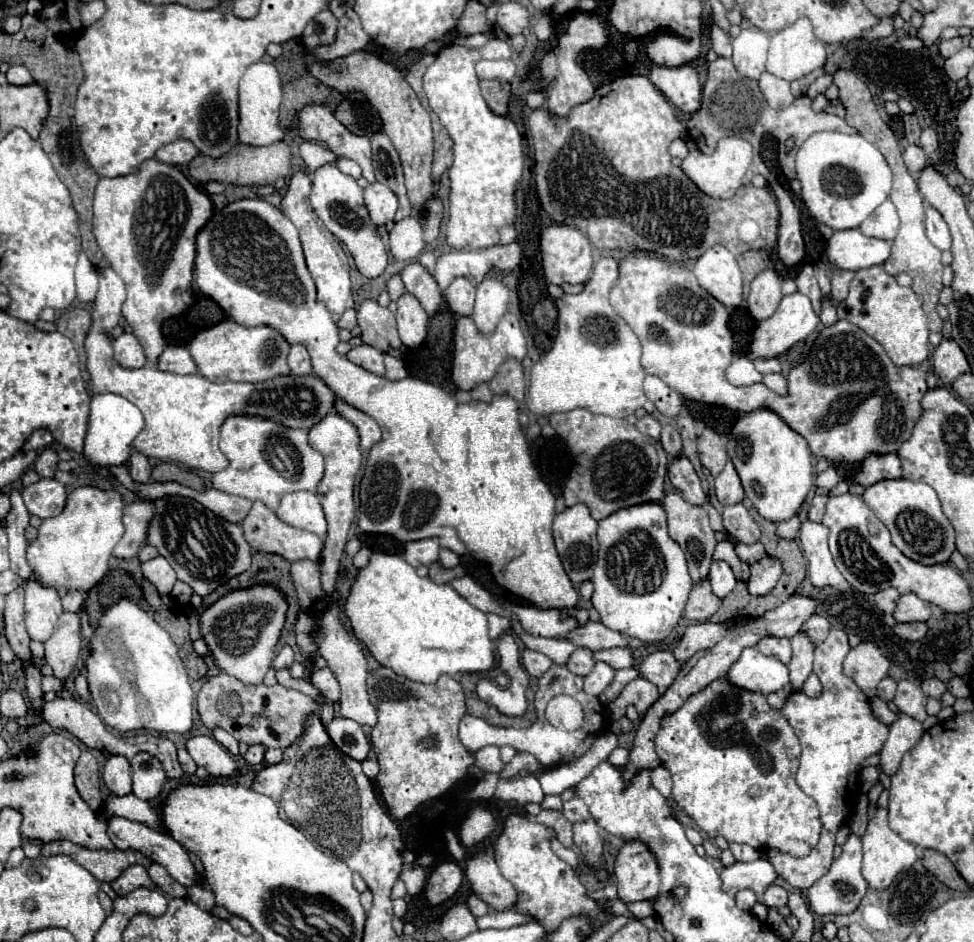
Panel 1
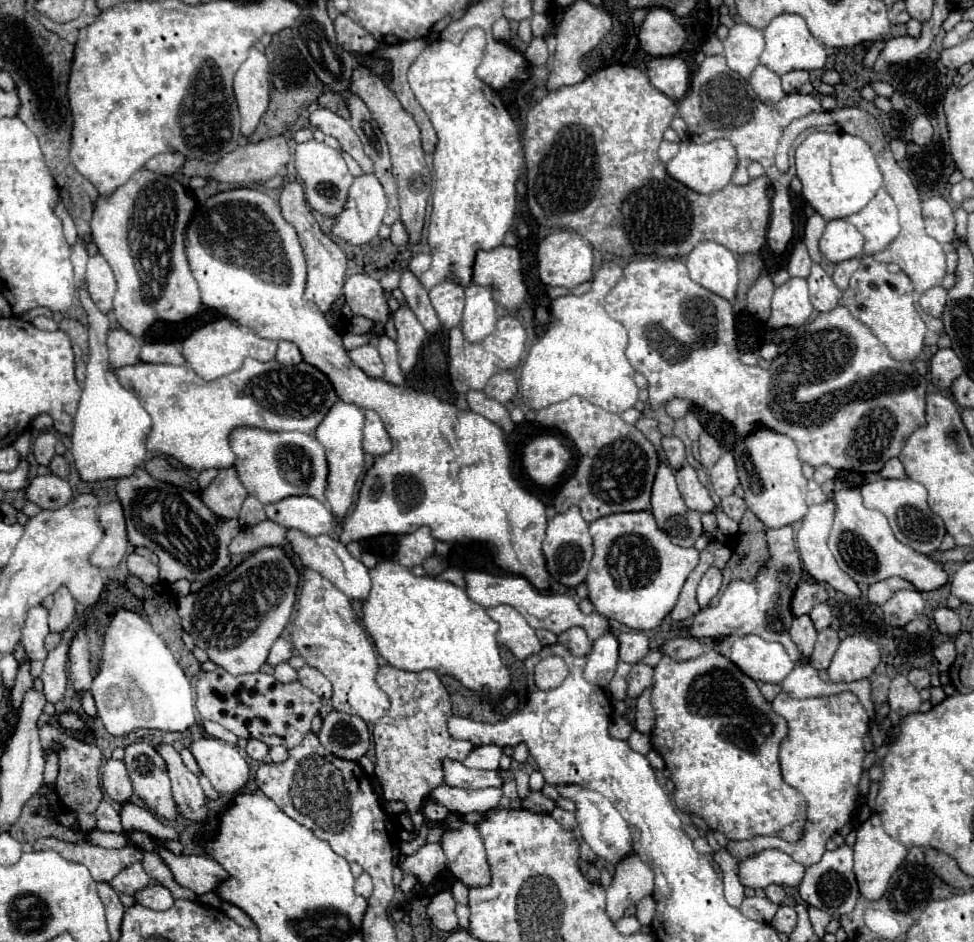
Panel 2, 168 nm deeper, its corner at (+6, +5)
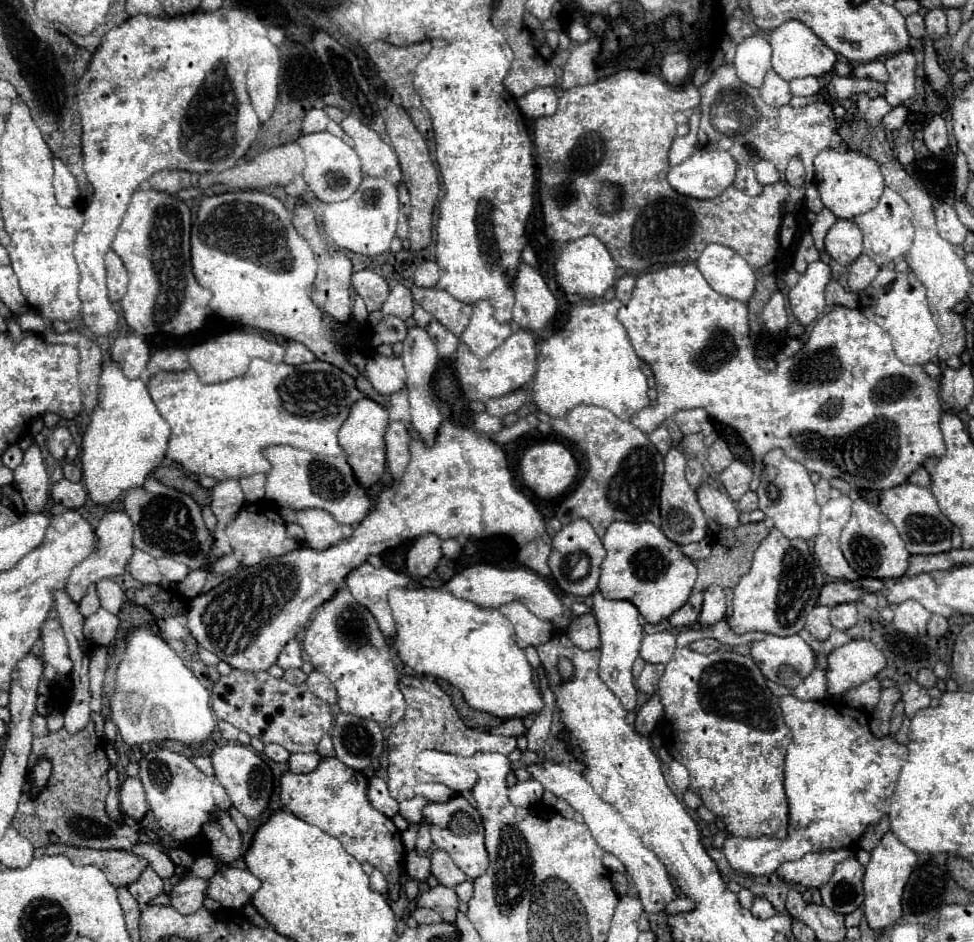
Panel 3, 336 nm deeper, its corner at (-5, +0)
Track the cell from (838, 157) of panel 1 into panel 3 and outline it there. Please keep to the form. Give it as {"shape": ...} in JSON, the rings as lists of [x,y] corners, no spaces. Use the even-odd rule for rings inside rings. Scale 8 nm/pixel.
{"shape":[[[825,149],[813,159],[813,169],[815,169],[815,185],[823,205],[839,219],[853,219],[857,215],[867,213],[877,205],[885,189],[885,179],[879,163],[861,151]]]}

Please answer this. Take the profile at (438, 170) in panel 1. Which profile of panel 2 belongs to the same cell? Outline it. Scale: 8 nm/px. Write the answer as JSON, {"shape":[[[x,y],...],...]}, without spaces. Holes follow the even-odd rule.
{"shape":[[[410,40],[410,42],[398,42],[398,44],[378,44],[374,48],[374,54],[380,58],[390,60],[392,66],[392,82],[390,88],[396,94],[396,98],[400,100],[402,108],[414,116],[414,120],[418,122],[420,130],[422,130],[422,148],[424,152],[432,152],[436,146],[436,132],[430,126],[428,114],[422,110],[422,106],[418,106],[408,80],[406,80],[406,72],[410,68],[410,64],[414,62],[414,58],[424,50],[424,40]]]}

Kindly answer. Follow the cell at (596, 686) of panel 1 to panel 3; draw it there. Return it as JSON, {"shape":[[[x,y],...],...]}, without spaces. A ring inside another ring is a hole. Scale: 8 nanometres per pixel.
{"shape":[[[595,591],[591,595],[591,599],[593,599],[593,615],[597,619],[599,633],[601,633],[599,679],[617,695],[621,705],[627,711],[631,711],[631,709],[635,709],[635,697],[637,697],[631,667],[633,667],[635,659],[639,657],[639,645],[641,645],[641,637],[643,637],[641,635],[643,629],[639,623],[639,611],[627,601],[607,601],[601,597],[599,591]]]}

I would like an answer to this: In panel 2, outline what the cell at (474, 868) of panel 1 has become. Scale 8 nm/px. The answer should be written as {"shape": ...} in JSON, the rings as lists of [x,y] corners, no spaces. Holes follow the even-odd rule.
{"shape":[[[450,812],[440,822],[428,822],[428,826],[446,826],[440,846],[448,858],[448,870],[464,882],[468,888],[490,884],[490,870],[482,838],[474,824],[466,822],[462,814]]]}

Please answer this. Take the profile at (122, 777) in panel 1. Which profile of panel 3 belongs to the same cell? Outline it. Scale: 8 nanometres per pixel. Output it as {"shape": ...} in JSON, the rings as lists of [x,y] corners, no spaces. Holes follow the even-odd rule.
{"shape":[[[125,777],[125,781],[121,783],[121,791],[119,791],[119,803],[121,809],[131,817],[131,819],[141,819],[147,811],[147,801],[145,801],[145,791],[143,791],[143,783],[139,781],[139,777]]]}

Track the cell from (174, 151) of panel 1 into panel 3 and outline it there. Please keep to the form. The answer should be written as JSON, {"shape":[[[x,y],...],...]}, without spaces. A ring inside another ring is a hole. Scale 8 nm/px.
{"shape":[[[161,169],[149,179],[149,183],[159,191],[177,193],[183,187],[191,185],[191,173],[185,169]]]}

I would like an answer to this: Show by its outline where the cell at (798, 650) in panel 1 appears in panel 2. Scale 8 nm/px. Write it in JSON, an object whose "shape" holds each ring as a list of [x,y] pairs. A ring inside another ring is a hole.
{"shape":[[[802,614],[802,616],[794,618],[792,628],[790,628],[790,636],[792,636],[794,644],[800,648],[804,660],[806,660],[806,658],[812,654],[812,650],[814,650],[816,634],[818,634],[818,632],[816,632],[816,628],[814,628],[814,624],[812,624],[812,620],[810,620],[808,614]]]}

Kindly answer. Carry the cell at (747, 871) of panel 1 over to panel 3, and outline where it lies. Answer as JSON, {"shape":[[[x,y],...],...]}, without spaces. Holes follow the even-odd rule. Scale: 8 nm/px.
{"shape":[[[847,849],[839,851],[821,851],[821,853],[807,853],[797,861],[785,861],[777,867],[777,875],[789,883],[809,887],[821,887],[833,873],[835,865],[849,855]]]}

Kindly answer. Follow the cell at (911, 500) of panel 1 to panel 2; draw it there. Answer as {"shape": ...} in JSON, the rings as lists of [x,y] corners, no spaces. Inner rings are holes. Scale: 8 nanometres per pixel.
{"shape":[[[874,478],[870,482],[866,482],[862,488],[862,498],[864,498],[864,506],[872,508],[872,510],[880,510],[888,522],[890,528],[894,532],[894,536],[906,544],[908,548],[920,552],[920,554],[932,554],[940,548],[940,542],[946,534],[944,530],[944,522],[938,514],[934,514],[928,508],[926,502],[926,488],[910,478],[904,480],[886,480],[886,478]]]}

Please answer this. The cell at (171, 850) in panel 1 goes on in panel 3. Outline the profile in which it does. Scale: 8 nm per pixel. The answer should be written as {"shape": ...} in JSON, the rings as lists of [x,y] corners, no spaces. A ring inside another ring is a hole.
{"shape":[[[221,867],[207,881],[205,895],[219,901],[223,907],[241,909],[249,897],[259,889],[259,879],[253,877],[247,869],[239,867]]]}

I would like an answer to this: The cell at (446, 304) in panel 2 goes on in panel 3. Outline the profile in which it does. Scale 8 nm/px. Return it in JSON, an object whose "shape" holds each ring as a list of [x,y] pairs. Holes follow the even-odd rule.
{"shape":[[[411,287],[413,291],[413,299],[423,305],[423,309],[427,309],[435,319],[439,319],[453,335],[461,337],[469,317],[471,317],[471,305],[463,303],[459,299],[455,299],[453,295],[449,295],[447,291],[441,289],[433,289],[433,287]]]}

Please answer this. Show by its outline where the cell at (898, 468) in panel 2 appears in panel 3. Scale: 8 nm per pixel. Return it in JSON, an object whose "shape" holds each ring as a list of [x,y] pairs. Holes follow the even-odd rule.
{"shape":[[[917,467],[909,477],[907,477],[909,483],[915,483],[915,485],[921,485],[921,487],[929,487],[929,473],[923,469],[923,467]]]}

